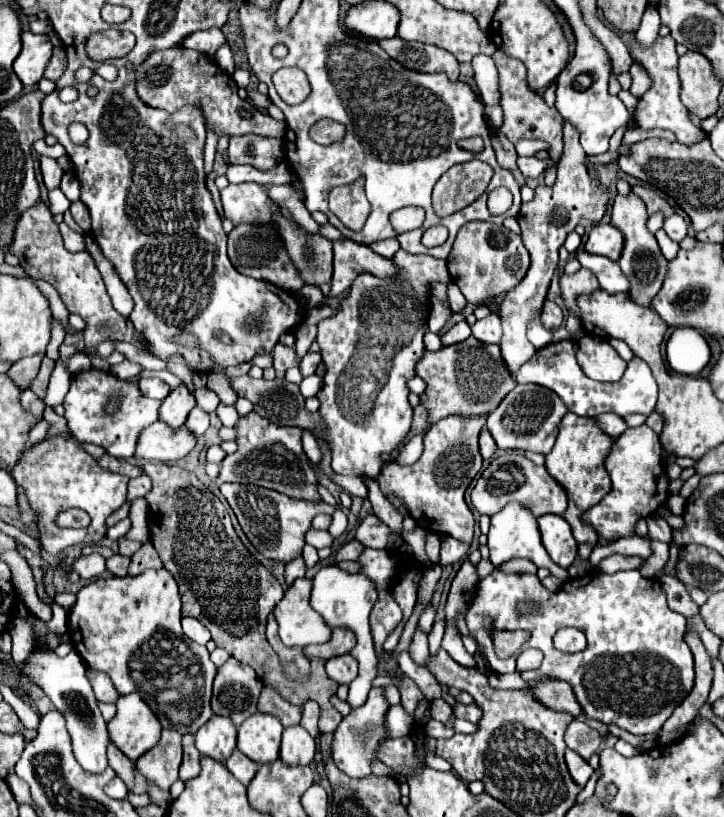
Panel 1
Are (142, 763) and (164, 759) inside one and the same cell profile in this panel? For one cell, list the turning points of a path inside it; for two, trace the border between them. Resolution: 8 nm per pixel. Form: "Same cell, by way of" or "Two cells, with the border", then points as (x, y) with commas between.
Same cell, by way of (153, 766)

